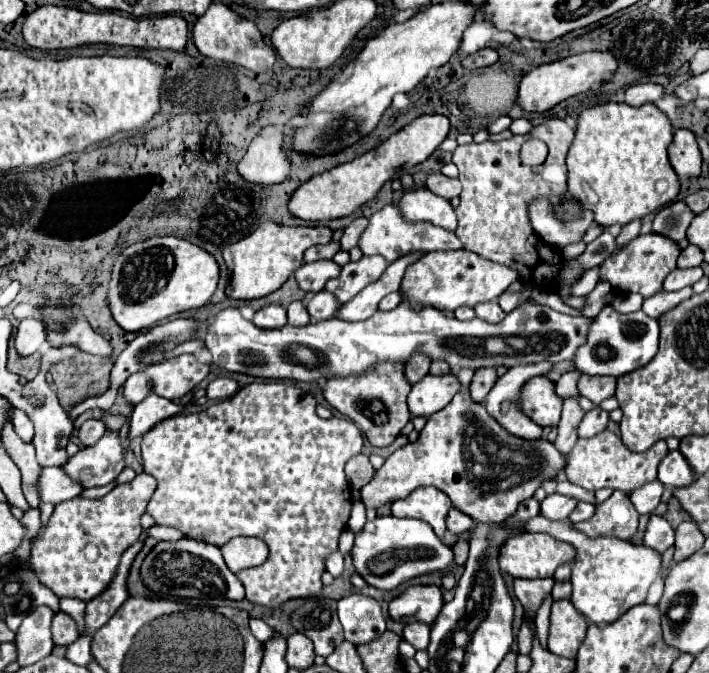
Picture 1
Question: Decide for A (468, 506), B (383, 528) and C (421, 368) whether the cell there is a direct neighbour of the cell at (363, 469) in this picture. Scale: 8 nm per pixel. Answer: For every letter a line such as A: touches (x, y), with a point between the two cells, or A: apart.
A: touches (369, 481)
B: apart
C: apart

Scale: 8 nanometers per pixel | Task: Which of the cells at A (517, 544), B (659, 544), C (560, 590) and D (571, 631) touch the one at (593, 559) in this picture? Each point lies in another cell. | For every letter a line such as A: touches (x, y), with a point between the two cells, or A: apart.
A: touches (558, 539)
B: touches (652, 548)
C: touches (571, 588)
D: touches (577, 611)

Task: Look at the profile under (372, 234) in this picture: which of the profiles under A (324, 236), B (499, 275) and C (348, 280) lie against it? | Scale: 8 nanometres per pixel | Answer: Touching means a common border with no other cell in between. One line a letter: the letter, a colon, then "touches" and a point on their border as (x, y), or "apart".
A: apart
B: touches (442, 249)
C: touches (378, 254)

